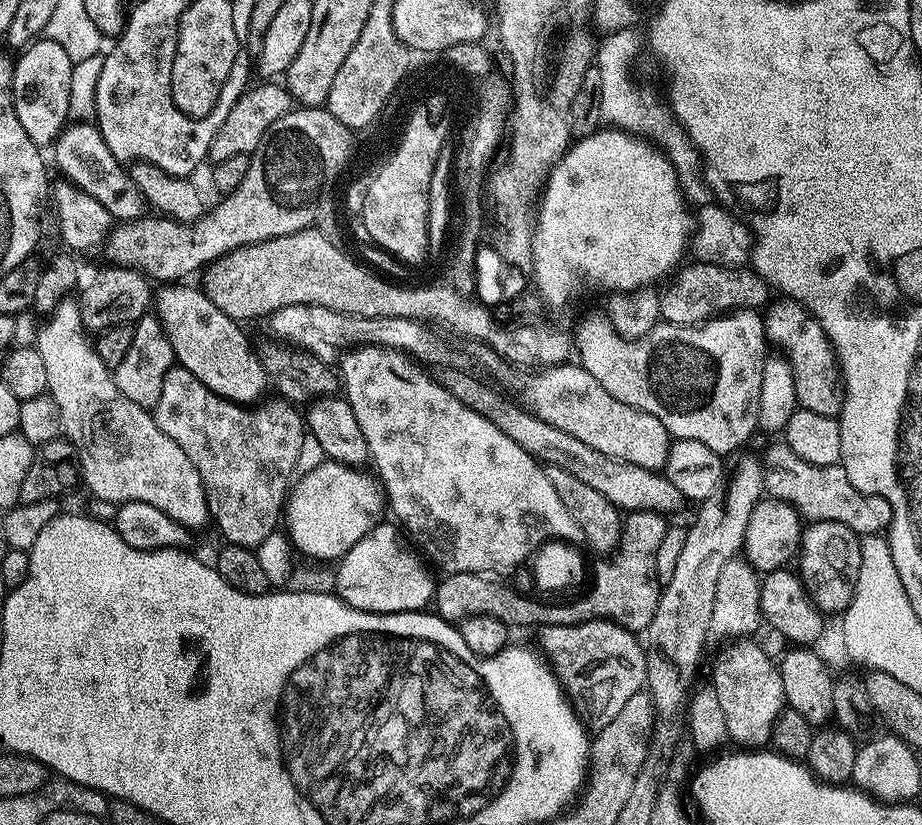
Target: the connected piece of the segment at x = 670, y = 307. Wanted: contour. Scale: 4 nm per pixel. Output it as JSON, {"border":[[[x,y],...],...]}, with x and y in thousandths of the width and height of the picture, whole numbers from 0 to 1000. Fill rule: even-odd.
{"border":[[[751,318],[722,353],[715,355],[716,387],[721,393],[762,395],[800,373],[828,375],[834,367],[835,345],[815,324],[789,325]]]}

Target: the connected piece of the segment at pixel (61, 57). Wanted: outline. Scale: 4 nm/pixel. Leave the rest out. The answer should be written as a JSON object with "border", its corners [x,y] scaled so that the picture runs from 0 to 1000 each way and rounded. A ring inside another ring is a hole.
{"border":[[[40,46],[16,69],[13,84],[13,127],[24,158],[44,179],[55,178],[75,149],[76,97],[79,75],[62,51]]]}

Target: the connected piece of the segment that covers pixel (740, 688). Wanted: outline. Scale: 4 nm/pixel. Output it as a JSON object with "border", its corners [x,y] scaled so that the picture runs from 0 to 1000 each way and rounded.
{"border":[[[798,773],[786,779],[790,782],[778,793],[770,821],[772,834],[779,836],[791,898],[807,909],[824,909],[836,898],[837,878],[852,857],[843,801],[836,800],[828,783],[818,777]]]}

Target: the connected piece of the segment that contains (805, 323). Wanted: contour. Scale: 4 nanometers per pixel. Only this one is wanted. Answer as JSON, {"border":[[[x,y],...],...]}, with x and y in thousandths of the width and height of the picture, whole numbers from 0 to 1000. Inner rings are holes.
{"border":[[[842,362],[832,370],[828,379],[829,405],[838,418],[847,421],[845,423],[859,444],[864,491],[874,497],[883,497],[883,502],[910,505],[915,496],[915,467],[909,459],[907,423],[898,413],[898,406],[894,404],[892,395],[868,365]]]}

